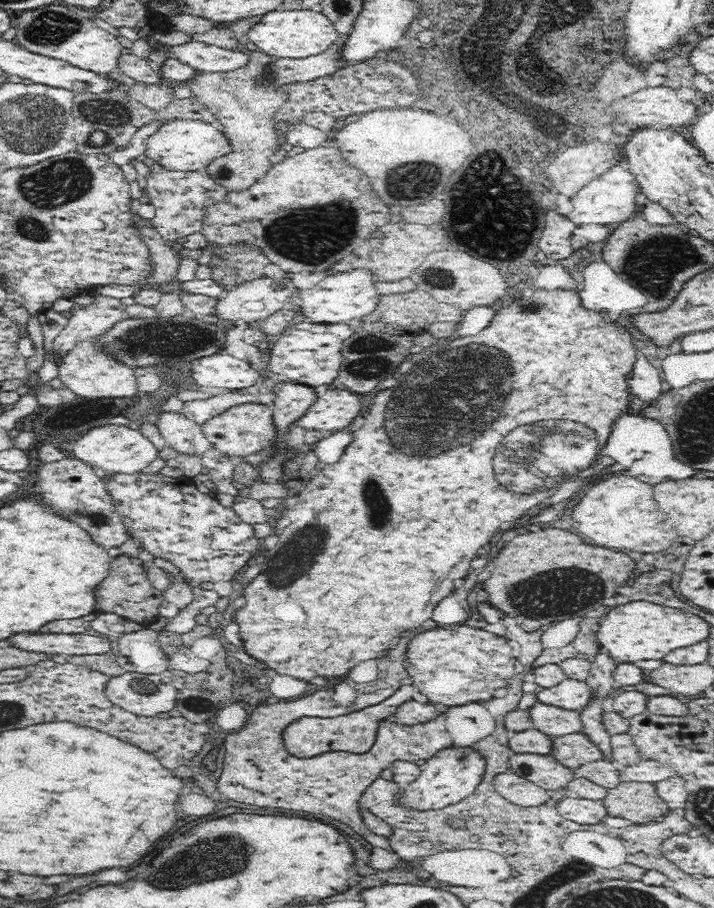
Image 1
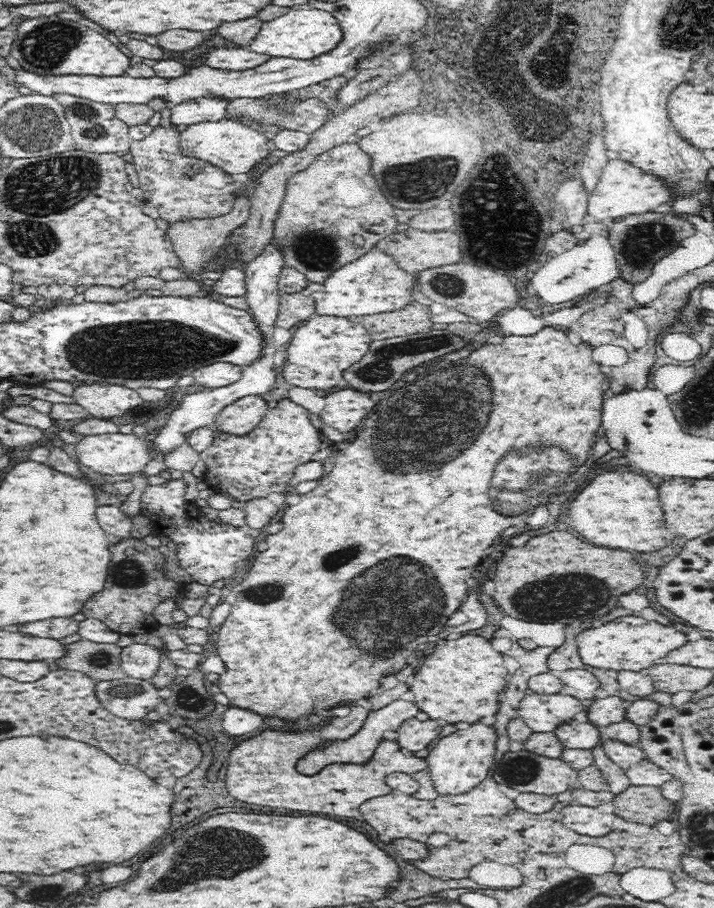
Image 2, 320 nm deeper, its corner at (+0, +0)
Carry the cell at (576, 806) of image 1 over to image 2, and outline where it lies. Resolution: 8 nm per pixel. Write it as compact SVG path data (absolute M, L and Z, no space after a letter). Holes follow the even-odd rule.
M567 805L561 809L563 824L586 836L604 836L618 828L618 818L615 814L604 814L596 807Z

